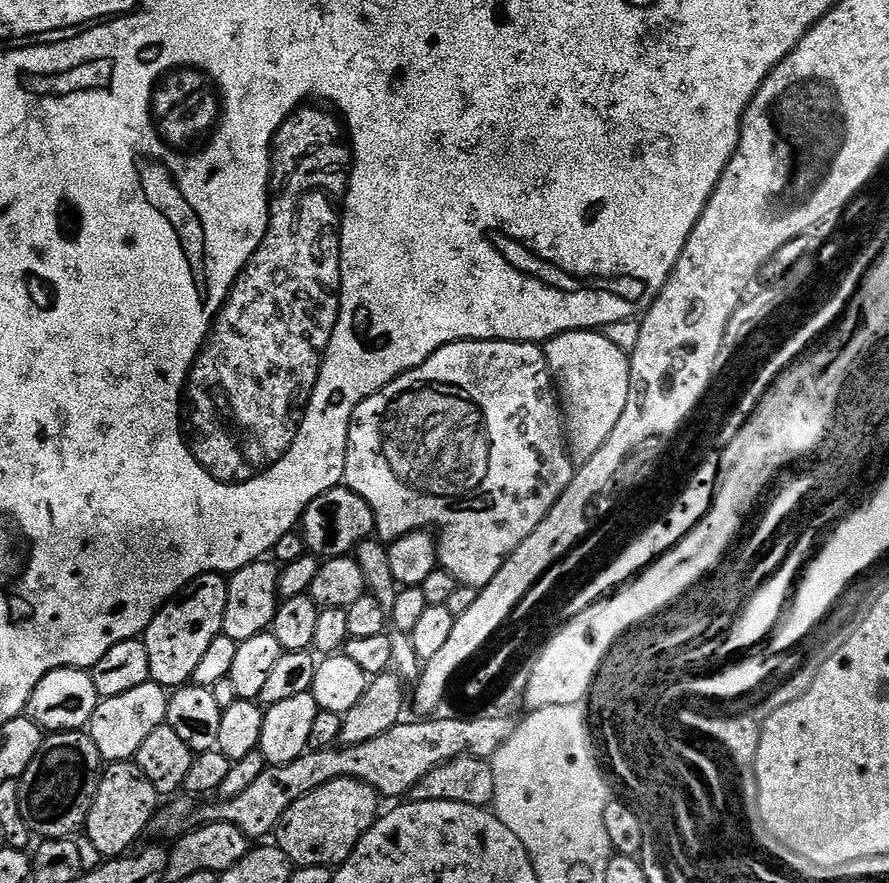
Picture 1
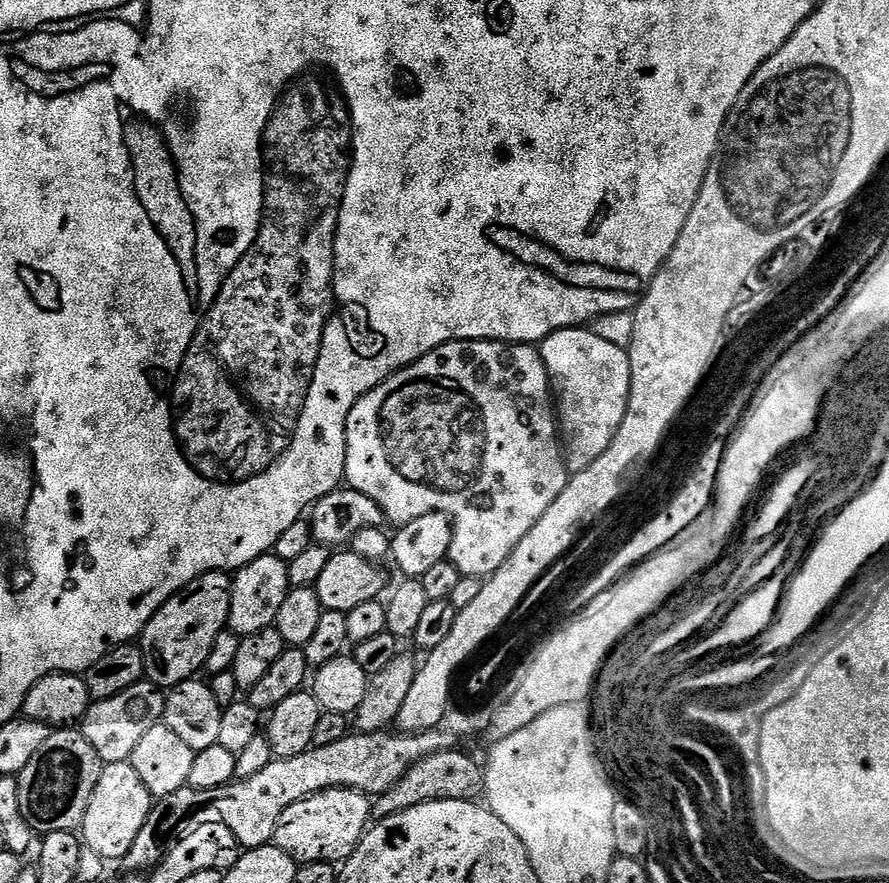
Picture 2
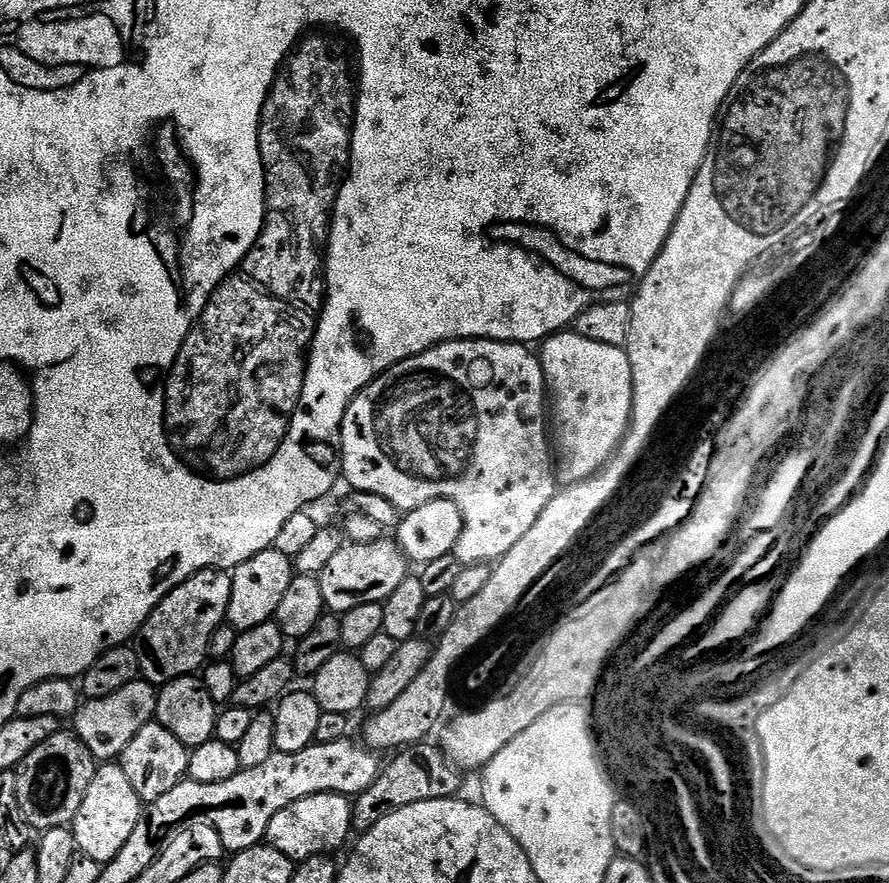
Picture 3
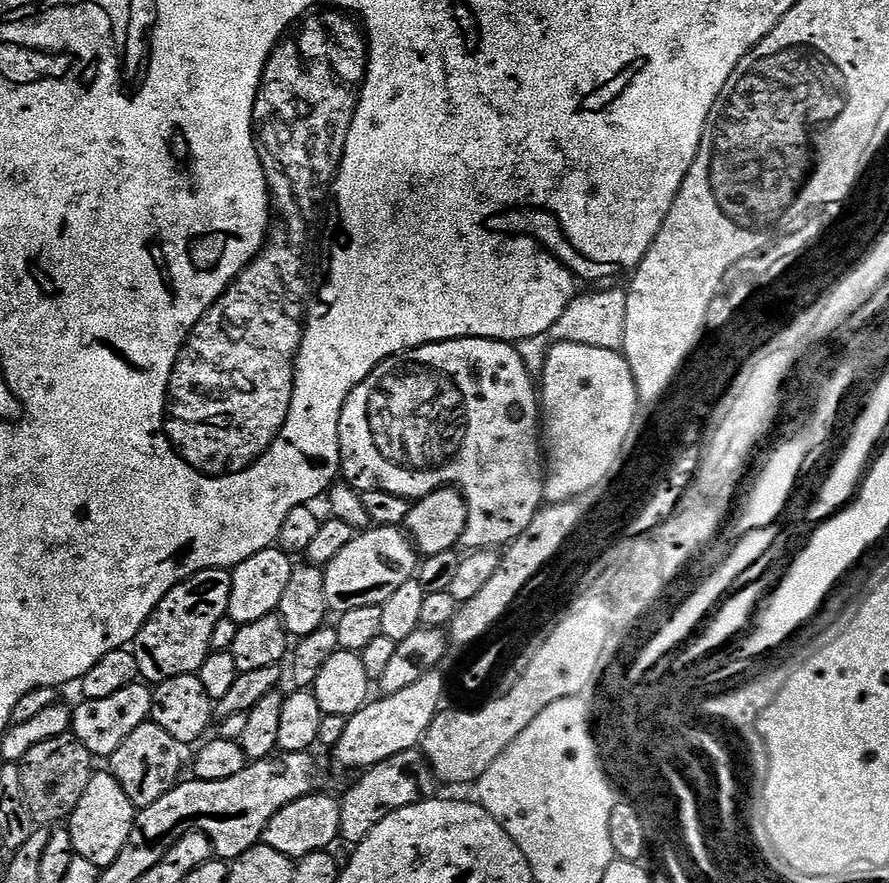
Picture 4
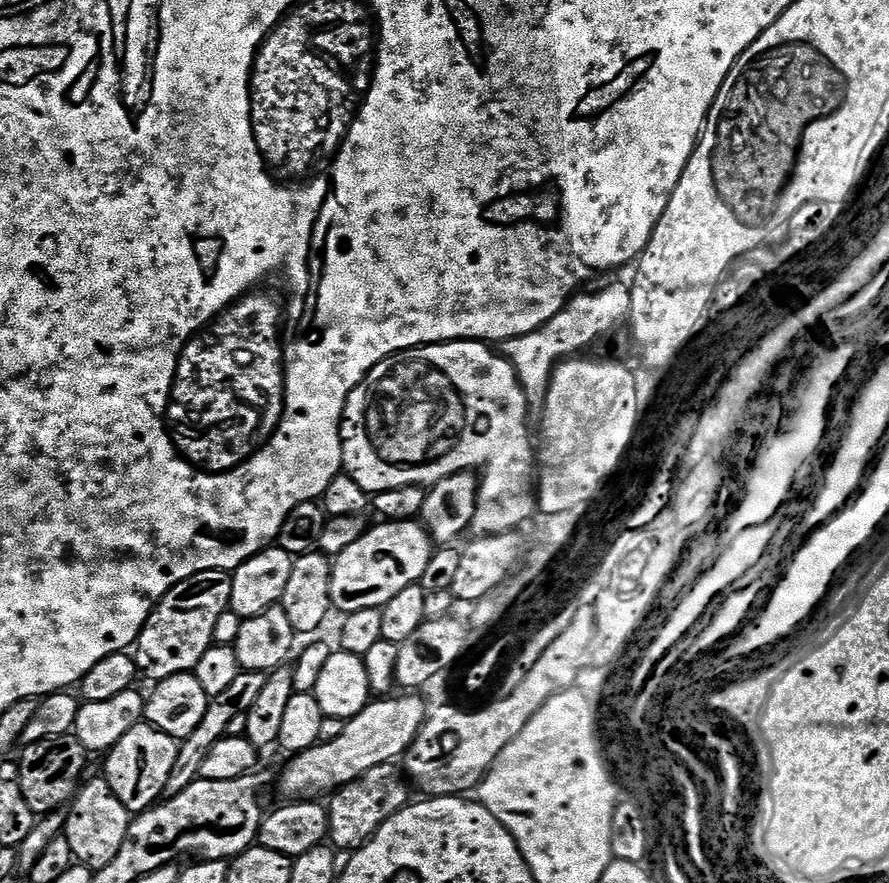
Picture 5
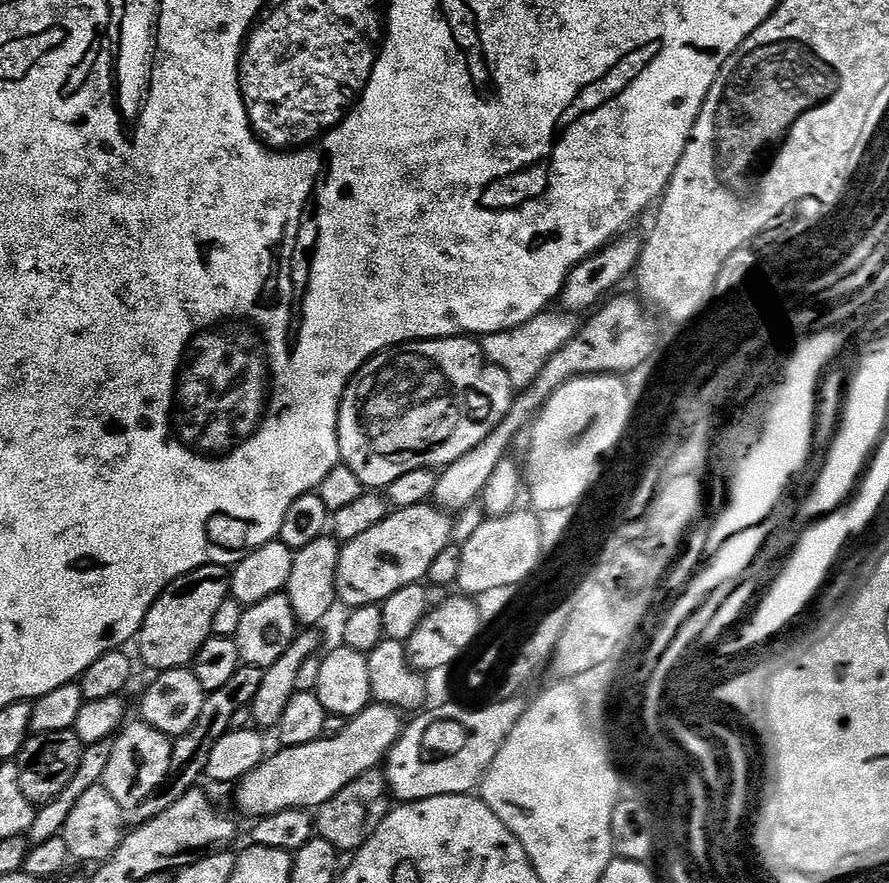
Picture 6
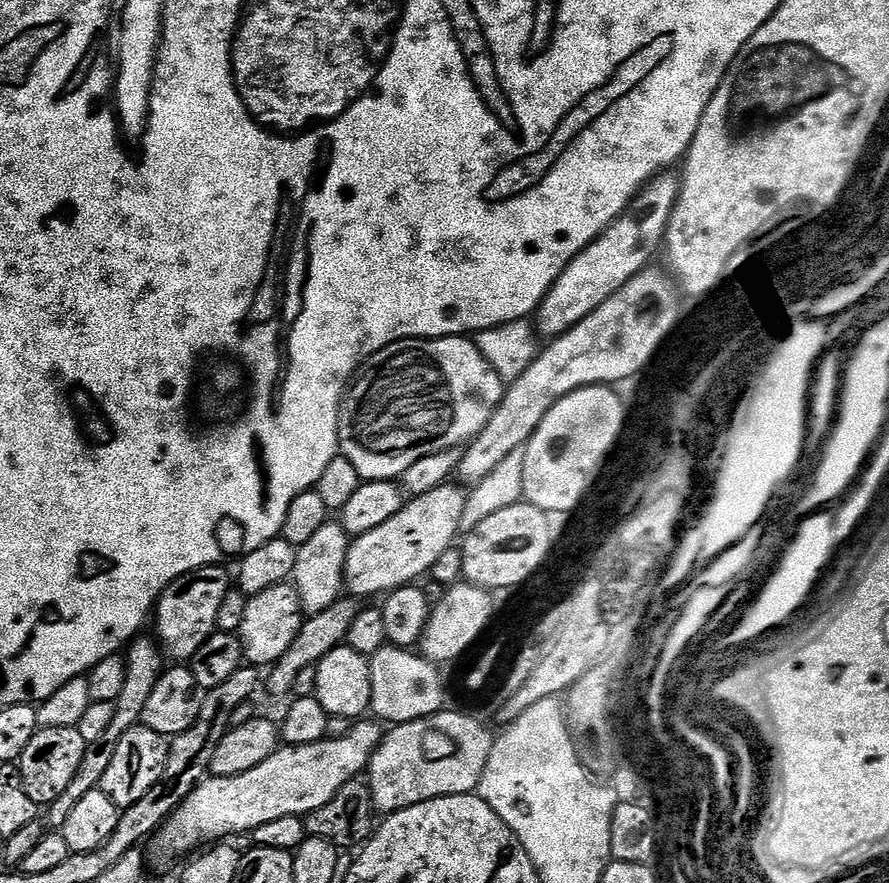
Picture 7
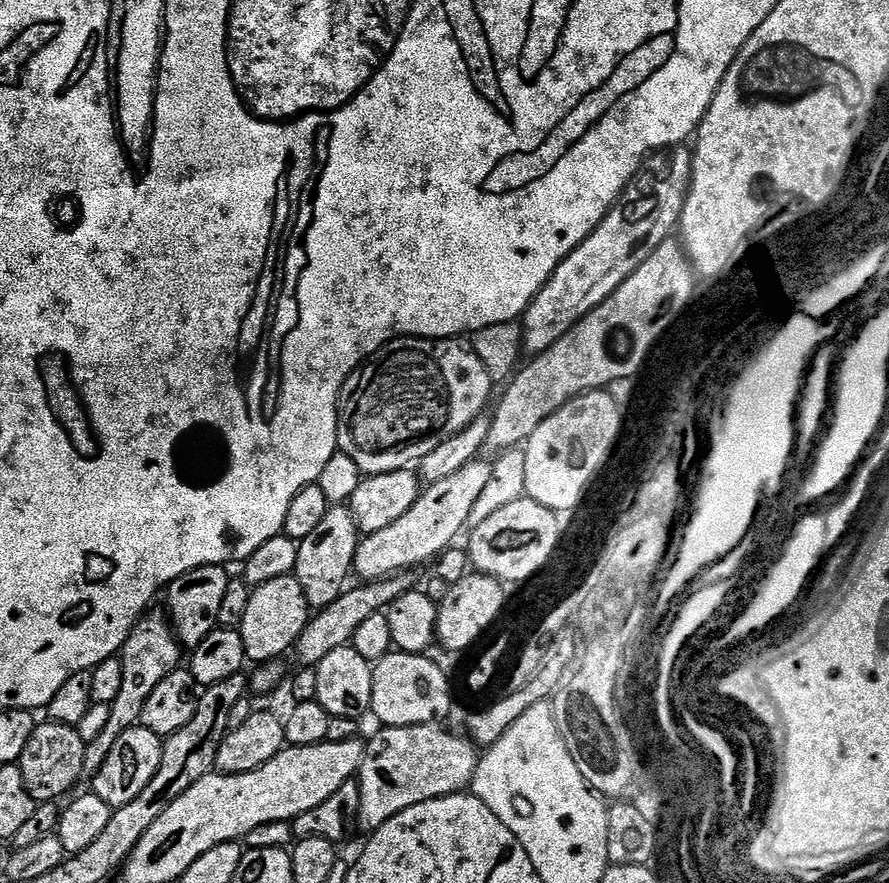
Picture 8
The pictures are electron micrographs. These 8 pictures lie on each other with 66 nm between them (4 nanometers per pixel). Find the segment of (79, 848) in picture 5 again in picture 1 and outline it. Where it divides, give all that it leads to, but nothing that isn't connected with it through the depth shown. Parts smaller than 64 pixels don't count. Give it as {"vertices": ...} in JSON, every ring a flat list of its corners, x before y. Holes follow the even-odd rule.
{"vertices":[[112,762,103,769,98,794,88,815,86,825,87,843,92,844,101,857,119,858,143,832,149,831,153,816,158,811,156,787,144,777,144,772,135,762]]}

